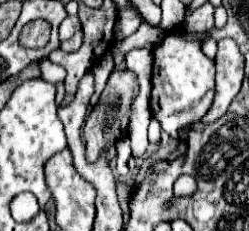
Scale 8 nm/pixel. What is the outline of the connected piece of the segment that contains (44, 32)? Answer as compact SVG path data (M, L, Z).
M32 20L20 32L20 42L24 48L42 48L50 40L50 22Z

